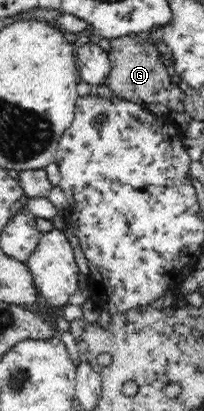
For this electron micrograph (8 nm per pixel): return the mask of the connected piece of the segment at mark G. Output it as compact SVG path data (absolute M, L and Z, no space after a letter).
M127 35L122 38L113 38L111 52L108 53L111 71L105 83L117 97L142 105L160 104L169 109L171 114L185 112L185 94L176 81L169 77L167 68L163 64L164 57L160 49L143 42L138 35Z

